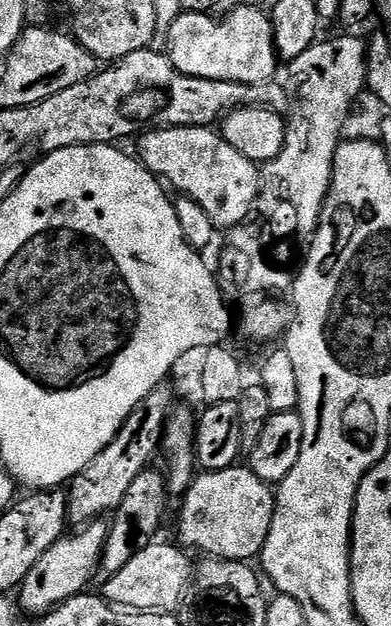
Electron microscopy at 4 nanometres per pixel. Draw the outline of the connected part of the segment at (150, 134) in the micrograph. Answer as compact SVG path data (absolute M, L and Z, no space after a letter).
M170 126L149 128L143 131L139 135L139 142L138 157L144 167L167 183L173 191L176 189L177 195L193 198L198 204L202 204L206 216L210 216L217 231L231 232L235 226L249 221L260 196L262 170L257 163L246 160L246 156L242 156L242 152L238 152L238 148L230 148L230 144L226 144L223 134L206 126Z

